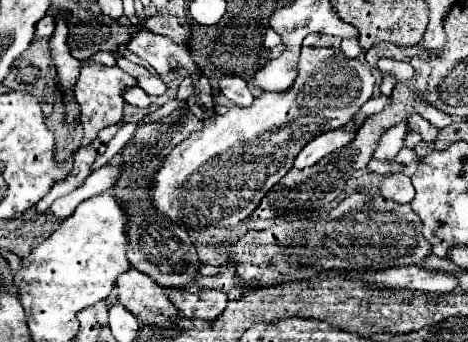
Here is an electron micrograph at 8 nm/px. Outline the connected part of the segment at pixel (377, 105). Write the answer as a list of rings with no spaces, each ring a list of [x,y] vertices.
[[[379,96],[379,98],[371,98],[359,110],[357,114],[356,124],[361,122],[366,115],[381,112],[385,106],[389,104],[389,96]]]

